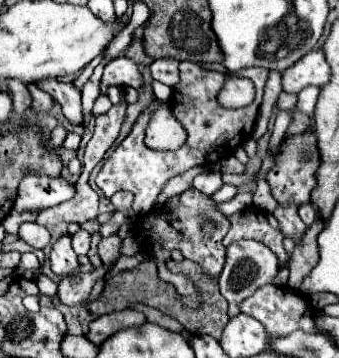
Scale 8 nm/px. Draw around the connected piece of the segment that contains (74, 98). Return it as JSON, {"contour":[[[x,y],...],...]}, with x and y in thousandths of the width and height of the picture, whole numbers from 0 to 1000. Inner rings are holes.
{"contour":[[[118,221],[106,243],[147,260],[183,293],[183,310],[212,349],[236,349],[236,316],[242,316],[236,254],[224,254],[206,232],[183,232],[171,221]]]}

